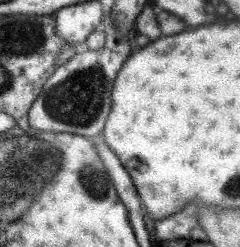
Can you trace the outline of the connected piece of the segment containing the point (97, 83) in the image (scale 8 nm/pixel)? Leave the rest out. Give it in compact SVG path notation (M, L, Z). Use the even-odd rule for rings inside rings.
M107 16L100 25L105 34L102 48L95 51L77 49L70 59L57 66L44 81L39 95L28 109L27 120L33 130L74 133L87 139L103 134L105 120L111 109L113 82L122 63L130 56L130 46L127 38L114 29Z

